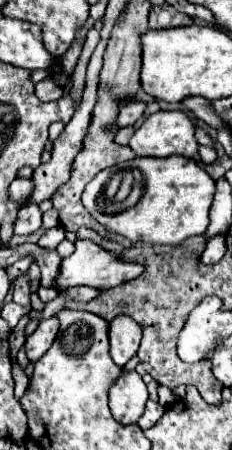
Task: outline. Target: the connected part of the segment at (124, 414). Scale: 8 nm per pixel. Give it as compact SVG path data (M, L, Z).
M122 369L122 375L110 387L110 409L116 421L130 425L140 419L148 401L148 389L136 371Z

